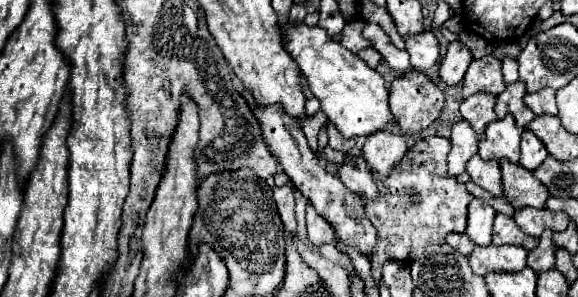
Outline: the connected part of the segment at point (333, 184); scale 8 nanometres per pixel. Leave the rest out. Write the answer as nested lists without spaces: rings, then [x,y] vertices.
[[[276,105],[256,107],[254,113],[262,125],[266,145],[270,145],[270,151],[278,157],[284,173],[290,177],[290,181],[296,185],[296,189],[300,189],[304,193],[304,197],[310,199],[316,213],[320,213],[334,227],[336,237],[342,243],[358,249],[362,255],[368,257],[368,253],[372,253],[376,243],[378,243],[378,233],[376,233],[376,227],[372,225],[372,221],[364,215],[366,211],[364,211],[362,197],[352,193],[336,175],[332,175],[330,171],[326,171],[320,165],[320,159],[310,151],[310,147],[304,139],[304,133],[302,133],[296,119],[288,117]]]

